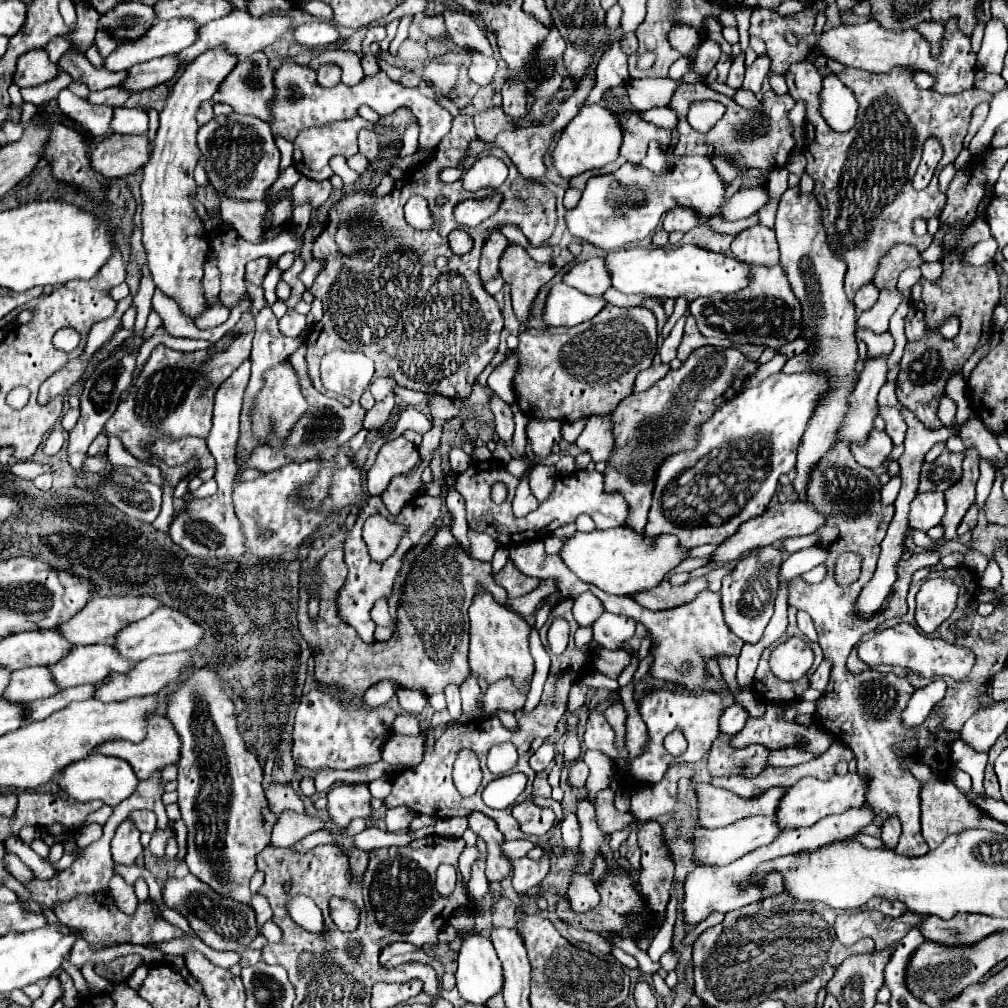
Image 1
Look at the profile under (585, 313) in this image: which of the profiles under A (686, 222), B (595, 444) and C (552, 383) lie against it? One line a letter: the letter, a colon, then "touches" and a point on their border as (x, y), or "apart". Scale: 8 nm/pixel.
A: apart
B: apart
C: touches (579, 323)

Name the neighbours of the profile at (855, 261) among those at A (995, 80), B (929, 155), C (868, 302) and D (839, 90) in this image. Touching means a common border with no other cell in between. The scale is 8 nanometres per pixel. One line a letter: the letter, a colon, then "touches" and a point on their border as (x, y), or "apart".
A: touches (982, 90)
B: touches (920, 160)
C: touches (860, 288)
D: touches (853, 96)

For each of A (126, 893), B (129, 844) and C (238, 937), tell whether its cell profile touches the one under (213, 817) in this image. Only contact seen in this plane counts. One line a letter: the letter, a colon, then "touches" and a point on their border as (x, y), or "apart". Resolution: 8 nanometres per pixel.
A: apart
B: apart
C: touches (216, 892)

